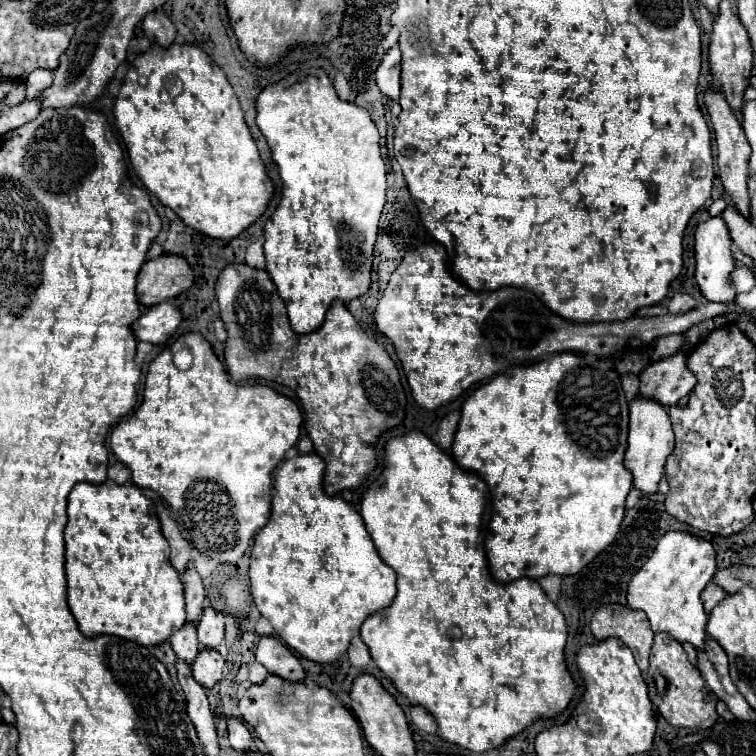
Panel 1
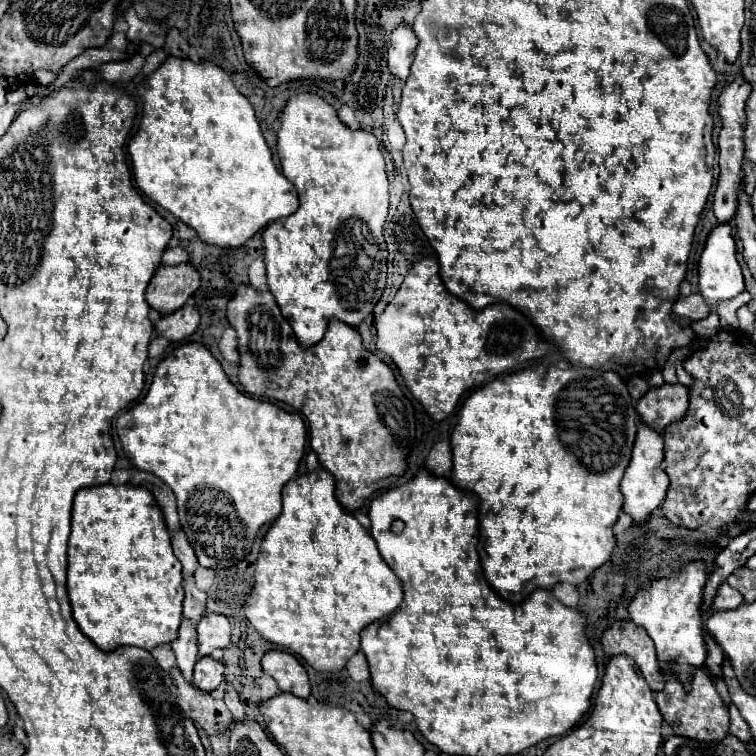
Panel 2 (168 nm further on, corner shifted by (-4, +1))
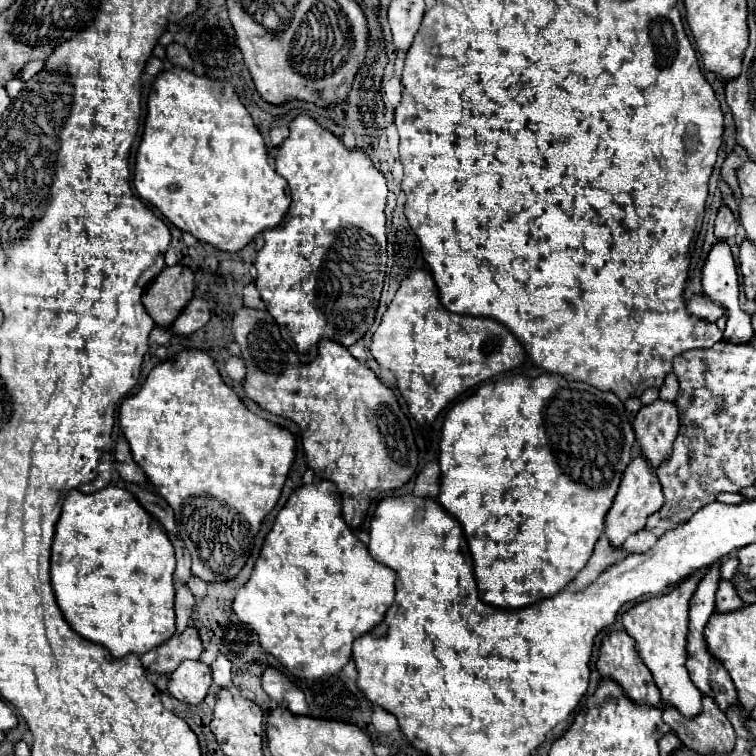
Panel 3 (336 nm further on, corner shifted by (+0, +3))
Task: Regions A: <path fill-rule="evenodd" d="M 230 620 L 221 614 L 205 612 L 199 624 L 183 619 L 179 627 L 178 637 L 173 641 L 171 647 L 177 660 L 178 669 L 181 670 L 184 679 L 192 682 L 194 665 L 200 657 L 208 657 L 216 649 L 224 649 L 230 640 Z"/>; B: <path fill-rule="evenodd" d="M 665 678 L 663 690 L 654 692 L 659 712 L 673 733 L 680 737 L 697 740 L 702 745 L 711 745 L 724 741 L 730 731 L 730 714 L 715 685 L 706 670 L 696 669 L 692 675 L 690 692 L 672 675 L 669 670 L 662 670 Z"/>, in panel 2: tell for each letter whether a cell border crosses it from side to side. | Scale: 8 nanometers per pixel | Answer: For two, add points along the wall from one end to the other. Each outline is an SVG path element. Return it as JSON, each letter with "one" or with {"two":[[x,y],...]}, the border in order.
{"A":{"two":[[198,624],[197,641],[198,657]]},"B":"one"}

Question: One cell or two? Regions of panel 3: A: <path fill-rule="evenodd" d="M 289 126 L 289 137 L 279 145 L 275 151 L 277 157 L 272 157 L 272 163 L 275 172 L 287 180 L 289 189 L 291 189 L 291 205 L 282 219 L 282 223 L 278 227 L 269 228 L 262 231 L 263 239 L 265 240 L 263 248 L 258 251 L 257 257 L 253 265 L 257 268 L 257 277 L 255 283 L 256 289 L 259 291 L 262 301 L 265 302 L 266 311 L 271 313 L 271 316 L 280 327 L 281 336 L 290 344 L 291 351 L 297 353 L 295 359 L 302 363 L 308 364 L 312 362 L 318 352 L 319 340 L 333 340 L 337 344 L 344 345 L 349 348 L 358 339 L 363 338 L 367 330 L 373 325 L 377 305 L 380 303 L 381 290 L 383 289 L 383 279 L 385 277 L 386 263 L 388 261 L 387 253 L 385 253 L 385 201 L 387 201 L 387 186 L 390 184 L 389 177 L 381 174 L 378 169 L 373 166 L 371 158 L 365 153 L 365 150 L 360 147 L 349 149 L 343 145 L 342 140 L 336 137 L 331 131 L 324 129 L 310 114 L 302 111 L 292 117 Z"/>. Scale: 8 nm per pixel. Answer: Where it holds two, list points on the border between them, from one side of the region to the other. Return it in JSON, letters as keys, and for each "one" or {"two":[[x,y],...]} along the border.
{"A":"one"}

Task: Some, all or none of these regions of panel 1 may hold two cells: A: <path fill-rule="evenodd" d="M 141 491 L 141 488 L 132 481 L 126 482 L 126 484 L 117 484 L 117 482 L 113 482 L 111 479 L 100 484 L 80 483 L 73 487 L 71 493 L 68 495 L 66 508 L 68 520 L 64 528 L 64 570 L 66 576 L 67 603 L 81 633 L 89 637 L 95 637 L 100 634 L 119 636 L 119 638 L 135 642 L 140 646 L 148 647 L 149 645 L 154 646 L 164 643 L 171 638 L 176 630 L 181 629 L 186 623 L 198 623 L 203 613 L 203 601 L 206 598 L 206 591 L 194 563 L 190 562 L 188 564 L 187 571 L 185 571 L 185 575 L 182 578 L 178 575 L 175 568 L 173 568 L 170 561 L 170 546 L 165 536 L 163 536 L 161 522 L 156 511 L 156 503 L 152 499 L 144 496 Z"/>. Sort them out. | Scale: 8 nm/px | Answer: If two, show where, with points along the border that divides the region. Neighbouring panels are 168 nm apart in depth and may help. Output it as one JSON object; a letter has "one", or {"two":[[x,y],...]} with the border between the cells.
{"A":{"two":[[181,578],[184,600],[186,622]]}}

